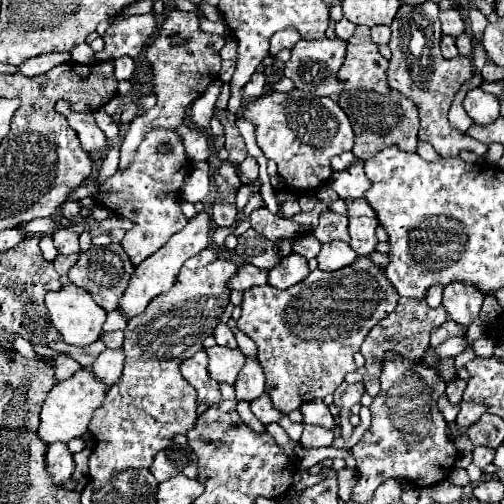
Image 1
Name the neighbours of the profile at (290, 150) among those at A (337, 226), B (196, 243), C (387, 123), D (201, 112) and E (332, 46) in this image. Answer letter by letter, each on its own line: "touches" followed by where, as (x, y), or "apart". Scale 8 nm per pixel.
A: apart
B: apart
C: touches (350, 123)
D: apart
E: touches (311, 93)

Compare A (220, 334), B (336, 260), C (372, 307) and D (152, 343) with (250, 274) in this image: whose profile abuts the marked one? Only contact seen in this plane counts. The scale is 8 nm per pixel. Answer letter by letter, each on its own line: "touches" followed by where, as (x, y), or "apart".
A: apart
B: apart
C: touches (254, 286)
D: touches (233, 277)

